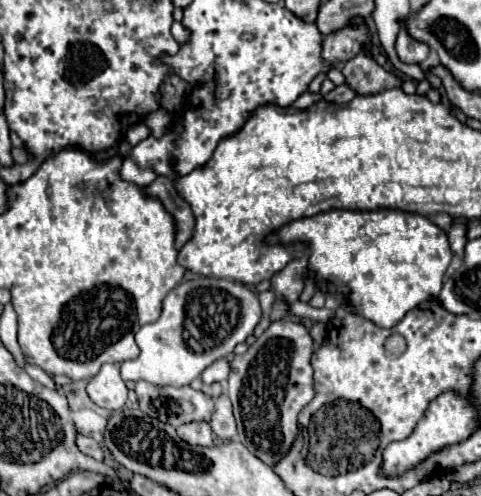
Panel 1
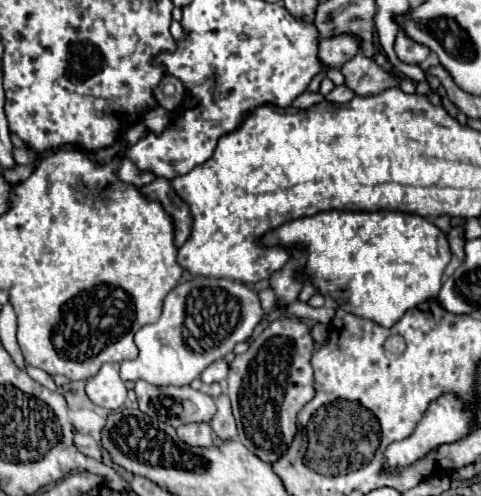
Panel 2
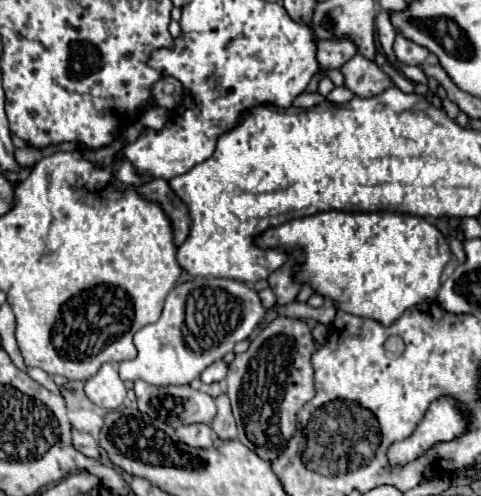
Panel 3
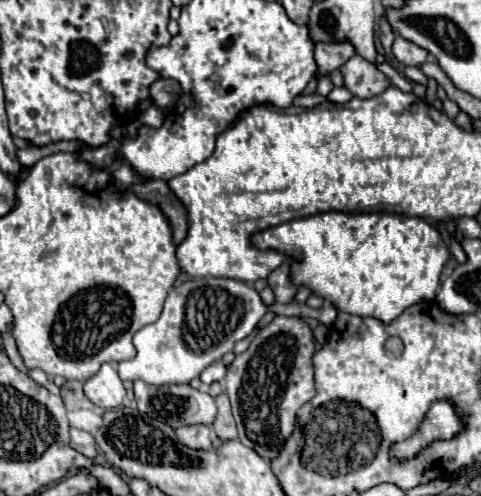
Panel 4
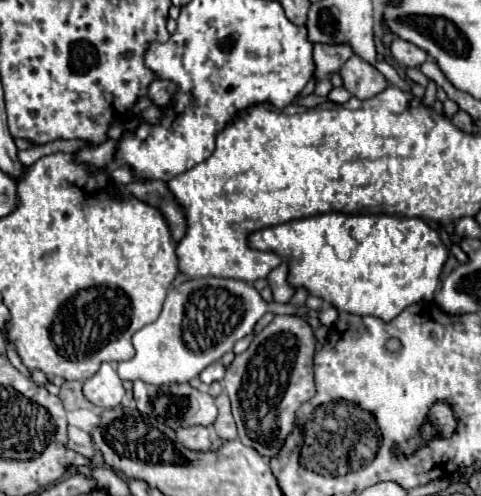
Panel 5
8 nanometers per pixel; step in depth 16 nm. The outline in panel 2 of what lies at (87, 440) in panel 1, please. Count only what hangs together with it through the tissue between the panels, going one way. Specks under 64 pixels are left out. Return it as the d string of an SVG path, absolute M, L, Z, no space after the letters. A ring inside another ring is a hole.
M76 432L76 448L80 448L80 452L84 452L86 456L92 456L96 460L102 460L100 444L92 436L86 436L86 434Z

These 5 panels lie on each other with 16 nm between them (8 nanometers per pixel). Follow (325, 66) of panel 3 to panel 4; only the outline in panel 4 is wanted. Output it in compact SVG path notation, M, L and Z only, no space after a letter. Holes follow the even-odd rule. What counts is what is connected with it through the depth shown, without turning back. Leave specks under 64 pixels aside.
M340 40L340 42L318 42L316 44L318 74L320 76L326 76L328 72L338 70L354 54L356 54L356 48L348 40Z

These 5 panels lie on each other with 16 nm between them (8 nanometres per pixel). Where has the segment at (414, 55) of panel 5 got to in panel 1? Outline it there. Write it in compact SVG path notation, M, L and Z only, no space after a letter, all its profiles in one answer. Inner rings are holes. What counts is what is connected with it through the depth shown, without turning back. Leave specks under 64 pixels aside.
M402 28L400 34L398 34L398 40L396 40L396 54L402 62L406 64L422 64L428 56L430 48L428 44L408 36L408 28Z

